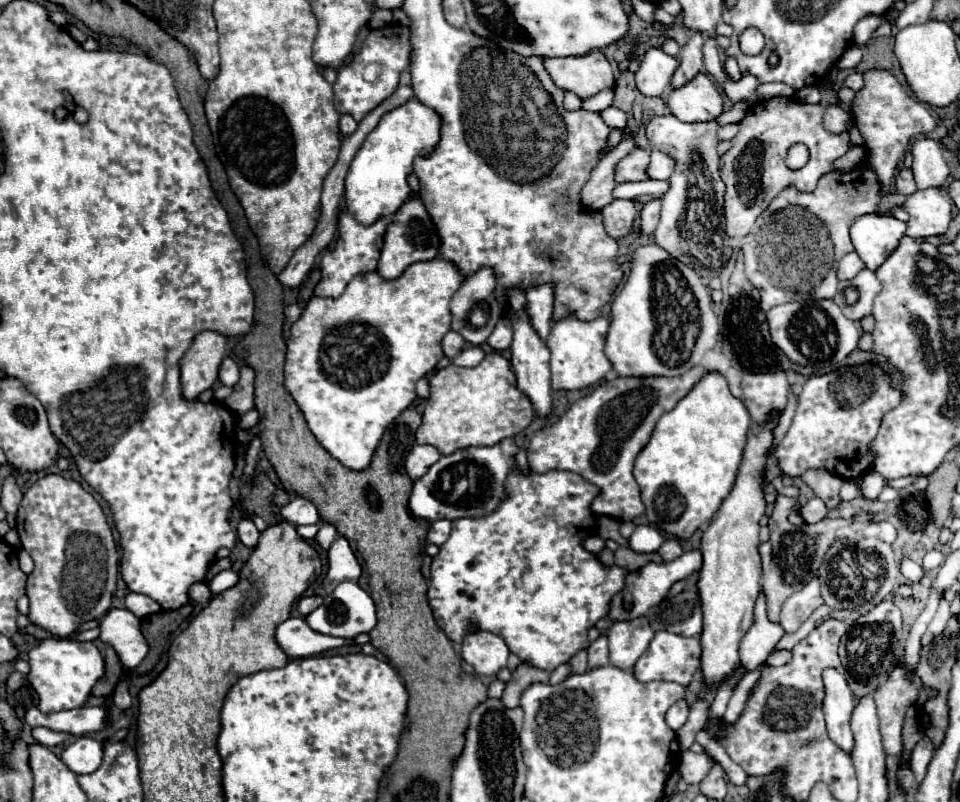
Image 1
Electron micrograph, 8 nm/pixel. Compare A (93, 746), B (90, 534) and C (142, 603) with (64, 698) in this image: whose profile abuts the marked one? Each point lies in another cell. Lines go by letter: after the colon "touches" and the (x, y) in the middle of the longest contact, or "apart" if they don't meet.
A: apart
B: touches (63, 637)
C: apart

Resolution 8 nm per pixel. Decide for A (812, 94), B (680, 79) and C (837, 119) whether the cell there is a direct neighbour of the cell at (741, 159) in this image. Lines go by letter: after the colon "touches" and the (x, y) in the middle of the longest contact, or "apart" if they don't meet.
A: touches (805, 102)
B: apart
C: touches (825, 128)

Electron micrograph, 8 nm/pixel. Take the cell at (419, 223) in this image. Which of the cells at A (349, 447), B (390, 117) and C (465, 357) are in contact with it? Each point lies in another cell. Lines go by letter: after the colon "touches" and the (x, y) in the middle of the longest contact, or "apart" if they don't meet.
A: touches (405, 269)
B: touches (401, 206)
C: apart

